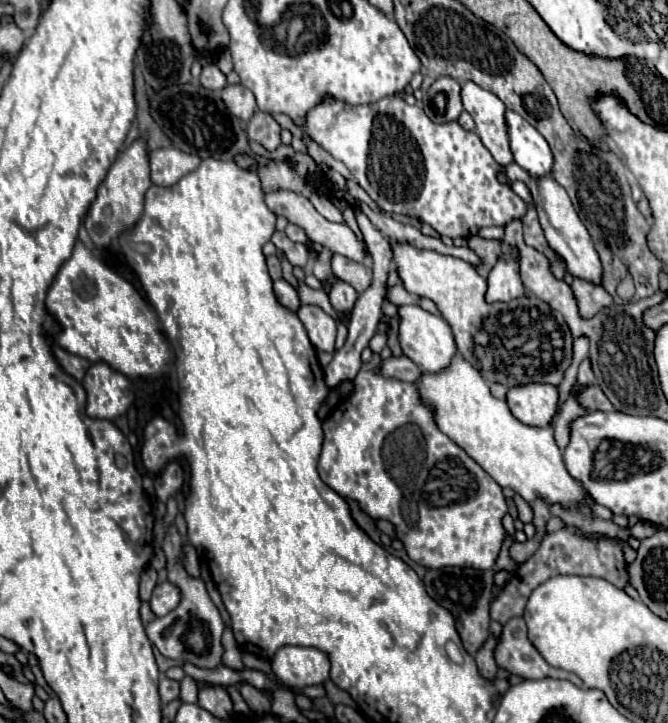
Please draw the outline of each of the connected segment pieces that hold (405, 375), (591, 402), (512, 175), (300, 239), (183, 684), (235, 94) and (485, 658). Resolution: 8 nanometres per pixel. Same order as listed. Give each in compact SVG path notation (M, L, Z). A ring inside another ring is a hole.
M408 357L384 359L380 365L380 371L386 377L394 377L400 381L412 381L412 383L420 381L420 377L422 377L422 369L414 361L410 361Z
M594 383L592 387L588 387L584 393L580 393L580 403L586 409L602 409L602 411L612 411L614 407L610 405L610 401L606 399L606 395L602 393L602 389L598 387L598 383Z
M510 163L506 165L506 177L510 181L524 181L530 191L532 191L532 197L534 197L534 203L536 203L536 209L538 209L538 217L540 217L540 225L544 229L544 235L546 235L546 241L550 245L550 249L554 249L558 255L564 257L570 273L574 277L580 277L580 279L586 279L594 285L600 285L602 281L602 263L600 263L600 257L598 253L594 251L592 247L592 241L590 241L590 235L586 231L586 227L582 225L580 217L576 215L574 207L572 207L572 201L568 197L568 193L564 191L564 187L560 187L552 177L544 177L544 179L532 179L520 165L516 163Z
M288 223L288 227L286 227L286 235L288 235L288 239L290 239L290 241L296 241L296 243L308 243L306 233L304 233L298 225Z
M184 677L182 681L180 681L180 699L184 701L184 703L196 703L198 701L198 681L196 679L192 679L192 677Z
M226 85L222 89L222 101L226 109L230 109L230 113L234 113L234 117L244 123L250 121L256 111L256 99L244 85Z
M488 637L484 641L484 645L478 649L478 653L474 655L474 659L478 663L478 669L486 679L494 679L496 677L498 665L496 665L496 659L494 659L494 647L496 647L496 639Z

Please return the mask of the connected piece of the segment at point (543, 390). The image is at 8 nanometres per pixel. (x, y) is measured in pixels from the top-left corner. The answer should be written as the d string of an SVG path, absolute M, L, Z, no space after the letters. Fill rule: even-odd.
M522 385L508 389L506 403L516 419L534 427L552 425L558 411L558 389L554 385Z

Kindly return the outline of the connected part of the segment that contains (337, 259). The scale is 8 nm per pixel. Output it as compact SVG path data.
M336 253L330 259L330 269L332 269L332 275L336 275L338 279L350 283L358 293L362 293L372 281L370 265L354 263L354 261L350 261L342 255L336 255Z

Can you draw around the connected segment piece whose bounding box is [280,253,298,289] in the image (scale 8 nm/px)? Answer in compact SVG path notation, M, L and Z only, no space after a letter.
M280 254L280 261L282 267L282 276L294 289L298 289L298 279L293 275L292 268L293 266L289 263L284 254Z

